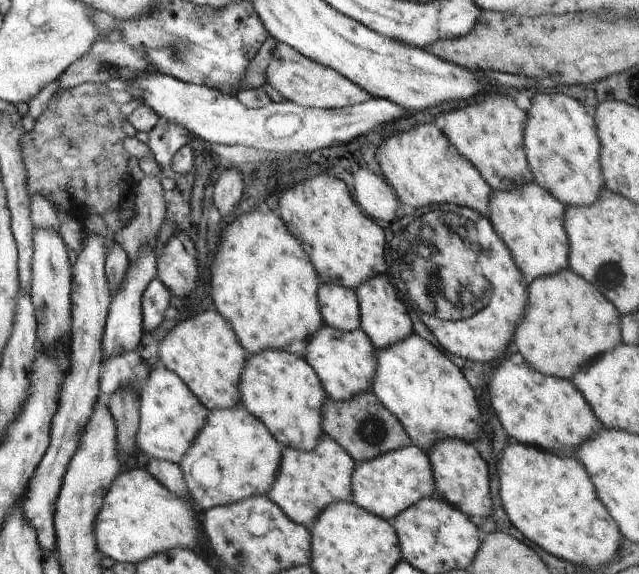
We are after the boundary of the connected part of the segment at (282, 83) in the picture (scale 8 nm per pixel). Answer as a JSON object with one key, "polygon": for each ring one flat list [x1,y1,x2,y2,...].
{"polygon":[[280,42,276,46,275,57,267,68,266,82,279,91,285,101,300,104,305,108,327,110,345,108,373,98,371,93,346,79,339,72,304,57,294,48]]}

